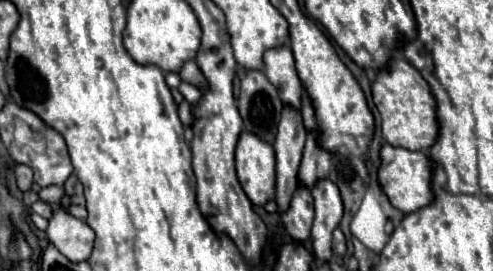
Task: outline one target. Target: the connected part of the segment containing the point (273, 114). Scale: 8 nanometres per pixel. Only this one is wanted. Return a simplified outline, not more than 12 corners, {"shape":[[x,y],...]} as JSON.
{"shape":[[263,72],[243,74],[237,108],[247,132],[275,142],[283,104]]}

